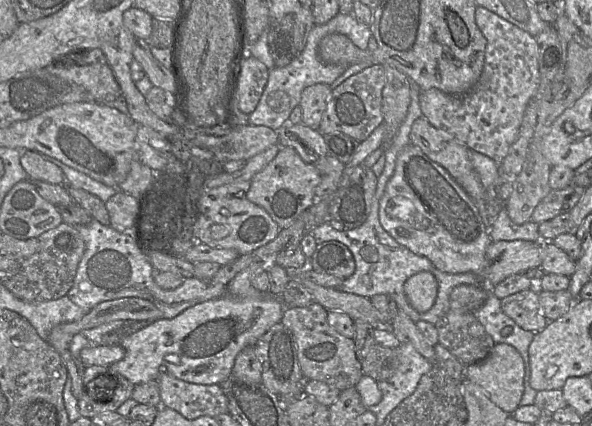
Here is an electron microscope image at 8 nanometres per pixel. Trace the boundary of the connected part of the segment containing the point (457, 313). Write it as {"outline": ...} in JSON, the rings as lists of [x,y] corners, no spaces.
{"outline":[[[458,285],[450,293],[449,310],[435,323],[438,343],[465,366],[483,361],[495,346],[493,338],[475,316],[475,311],[484,305],[487,298],[488,291],[484,287]]]}

